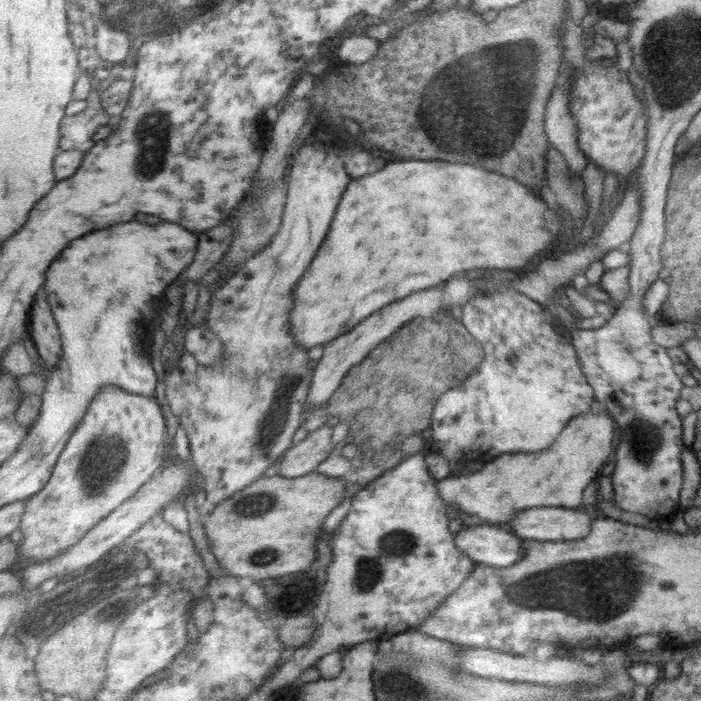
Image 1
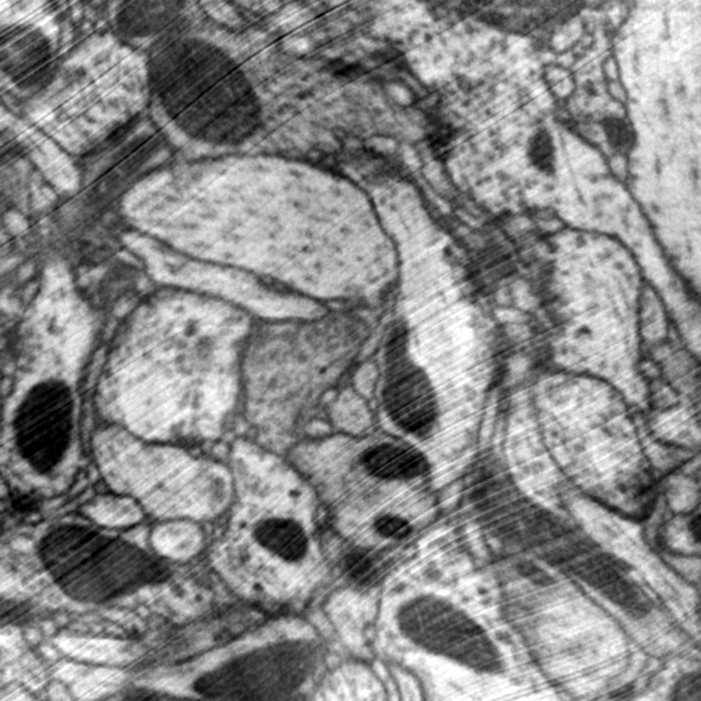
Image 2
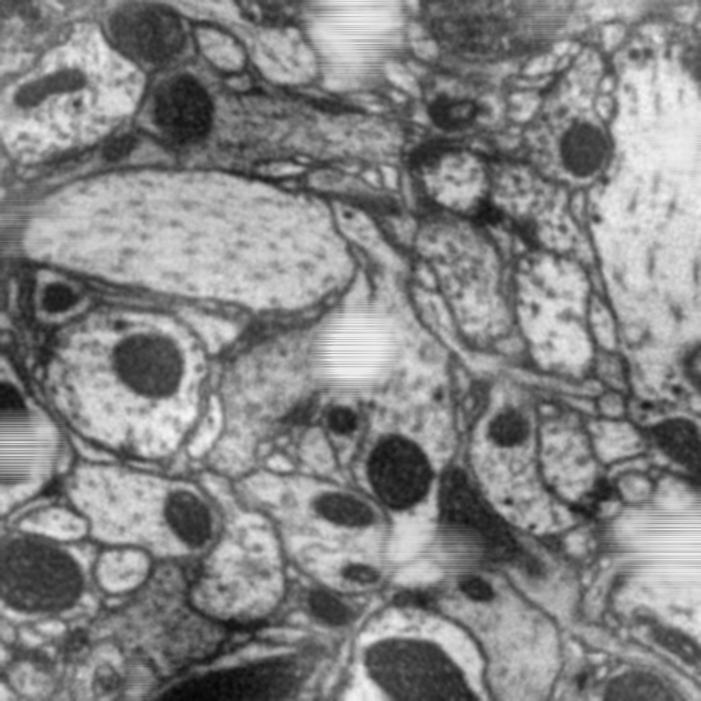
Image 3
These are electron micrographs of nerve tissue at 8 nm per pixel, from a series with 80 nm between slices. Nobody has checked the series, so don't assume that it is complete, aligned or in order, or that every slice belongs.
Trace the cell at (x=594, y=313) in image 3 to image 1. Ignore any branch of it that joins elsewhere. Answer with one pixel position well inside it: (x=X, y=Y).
(x=44, y=334)

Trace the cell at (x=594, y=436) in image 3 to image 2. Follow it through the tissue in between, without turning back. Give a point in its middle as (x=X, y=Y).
(x=677, y=427)

